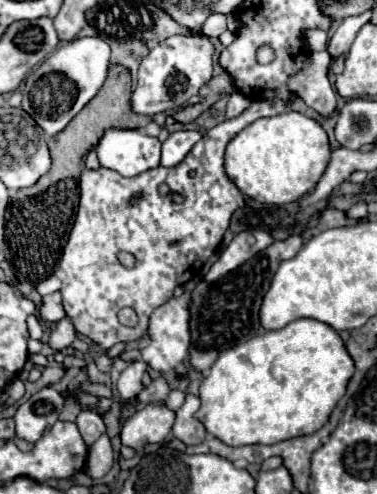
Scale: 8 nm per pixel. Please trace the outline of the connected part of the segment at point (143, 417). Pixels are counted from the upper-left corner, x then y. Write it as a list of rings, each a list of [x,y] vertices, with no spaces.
[[[147,404],[125,420],[121,430],[121,442],[123,446],[129,446],[137,452],[147,446],[161,444],[171,434],[173,422],[175,412],[171,412],[167,406]]]

